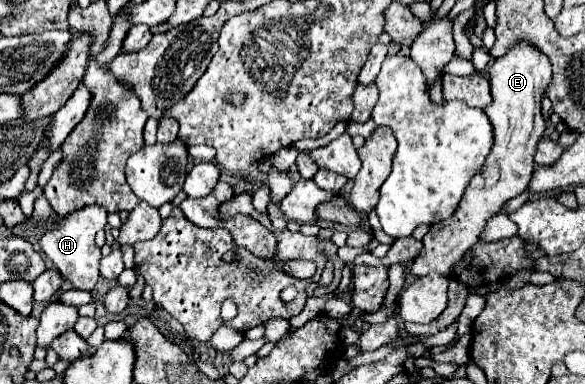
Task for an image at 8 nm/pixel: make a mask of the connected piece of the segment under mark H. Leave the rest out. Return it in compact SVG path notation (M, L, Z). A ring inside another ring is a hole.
M89 204L71 214L59 216L53 212L53 224L39 234L39 246L43 254L57 266L61 276L73 284L77 290L93 290L99 278L101 250L95 244L95 234L107 224L107 212L99 204Z

